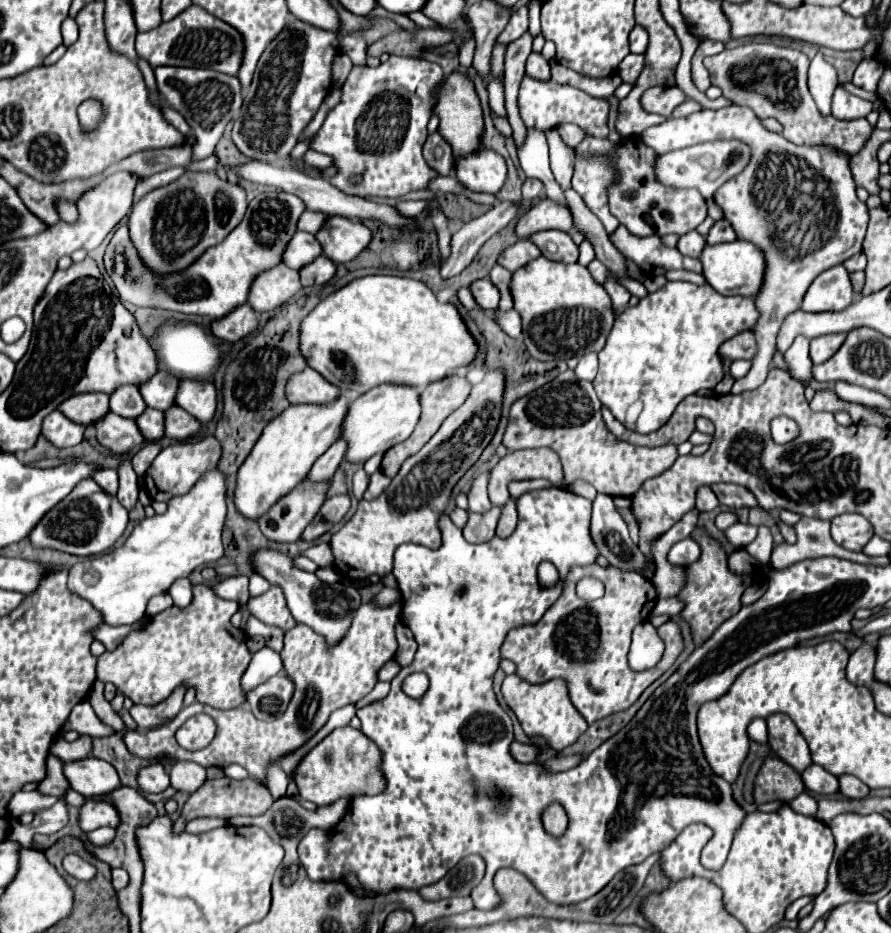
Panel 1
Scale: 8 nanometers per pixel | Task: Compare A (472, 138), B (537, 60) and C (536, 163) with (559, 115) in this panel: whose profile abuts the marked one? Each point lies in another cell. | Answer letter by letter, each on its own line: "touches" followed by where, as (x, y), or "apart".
A: apart
B: touches (537, 79)
C: touches (535, 129)

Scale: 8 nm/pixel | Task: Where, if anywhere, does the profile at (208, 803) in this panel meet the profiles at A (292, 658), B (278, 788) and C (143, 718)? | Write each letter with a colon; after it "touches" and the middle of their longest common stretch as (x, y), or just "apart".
A: touches (256, 779)
B: touches (268, 790)
C: apart

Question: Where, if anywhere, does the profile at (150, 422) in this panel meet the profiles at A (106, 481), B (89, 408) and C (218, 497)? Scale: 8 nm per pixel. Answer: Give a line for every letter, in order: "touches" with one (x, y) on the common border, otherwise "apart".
A: apart
B: apart
C: apart

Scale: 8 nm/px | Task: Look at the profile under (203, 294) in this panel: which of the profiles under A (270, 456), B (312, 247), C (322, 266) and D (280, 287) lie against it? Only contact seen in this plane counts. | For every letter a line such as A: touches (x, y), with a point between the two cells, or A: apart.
A: apart
B: touches (286, 246)
C: apart
D: touches (255, 278)

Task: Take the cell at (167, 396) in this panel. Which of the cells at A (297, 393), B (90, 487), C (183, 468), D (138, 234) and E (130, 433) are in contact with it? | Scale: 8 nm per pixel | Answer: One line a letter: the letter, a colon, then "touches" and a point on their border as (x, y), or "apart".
A: apart
B: apart
C: apart
D: apart
E: apart

